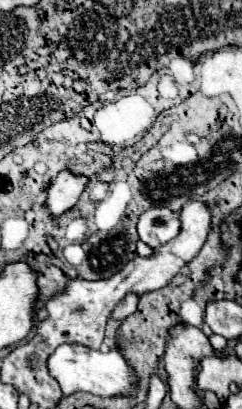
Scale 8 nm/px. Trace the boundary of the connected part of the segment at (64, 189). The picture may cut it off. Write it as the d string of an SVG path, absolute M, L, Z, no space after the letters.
M62 170L50 184L48 188L48 198L46 198L46 204L48 204L48 210L58 216L58 214L64 214L66 210L70 210L80 194L84 192L86 184L90 182L88 176L82 176L82 174L72 174L70 170Z

